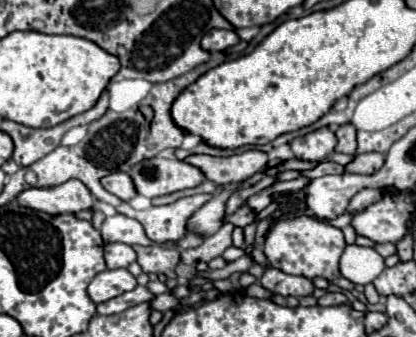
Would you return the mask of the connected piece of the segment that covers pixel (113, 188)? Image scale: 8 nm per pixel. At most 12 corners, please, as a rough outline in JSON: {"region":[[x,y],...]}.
{"region":[[111,172],[101,184],[121,200],[137,196],[125,172]]}

